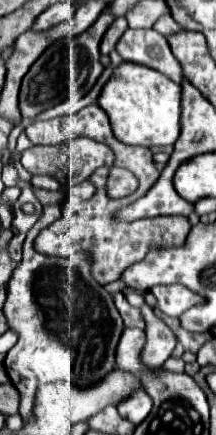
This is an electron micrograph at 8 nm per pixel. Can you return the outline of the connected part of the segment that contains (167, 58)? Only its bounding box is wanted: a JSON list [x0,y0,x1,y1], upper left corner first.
[117,30,183,82]

